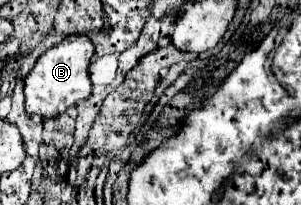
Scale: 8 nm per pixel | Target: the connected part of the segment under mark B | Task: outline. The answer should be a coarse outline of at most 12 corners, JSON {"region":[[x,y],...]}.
{"region":[[70,35],[26,77],[26,113],[58,117],[92,93],[94,45]]}

